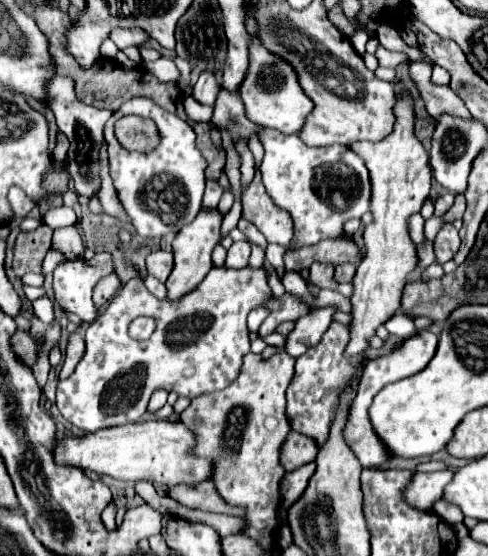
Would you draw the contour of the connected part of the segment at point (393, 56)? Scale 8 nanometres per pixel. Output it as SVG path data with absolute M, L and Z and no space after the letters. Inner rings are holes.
M382 46L378 48L376 58L378 58L380 66L384 66L384 68L396 68L400 62L406 62L406 54L400 54L400 52L390 52L390 50L382 48Z

